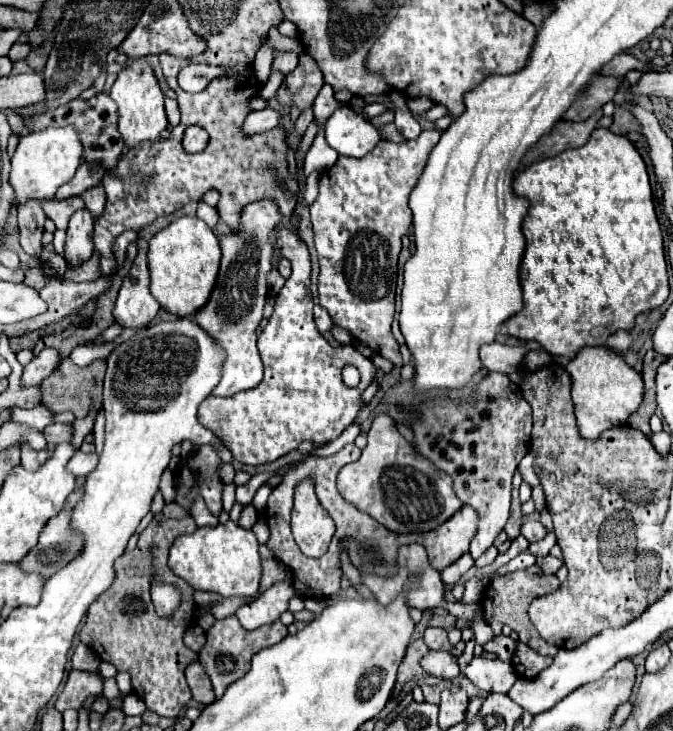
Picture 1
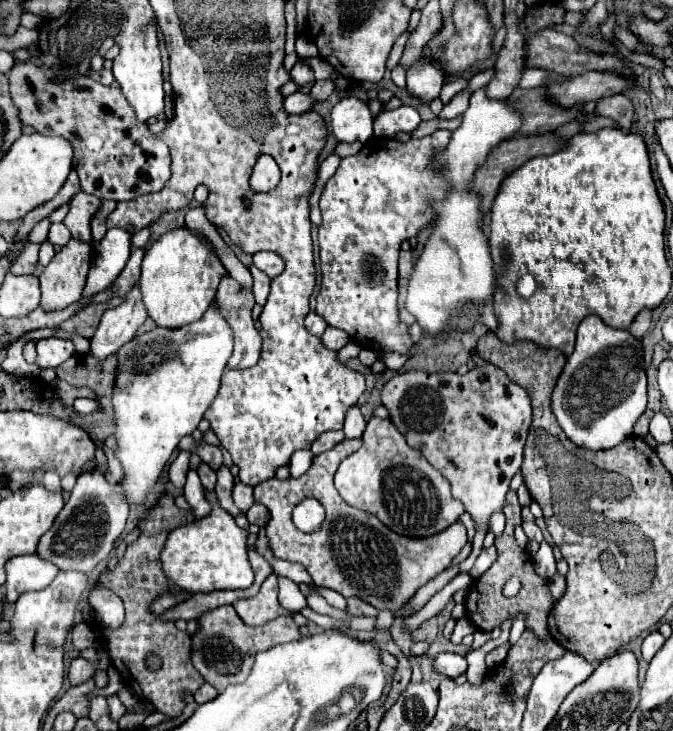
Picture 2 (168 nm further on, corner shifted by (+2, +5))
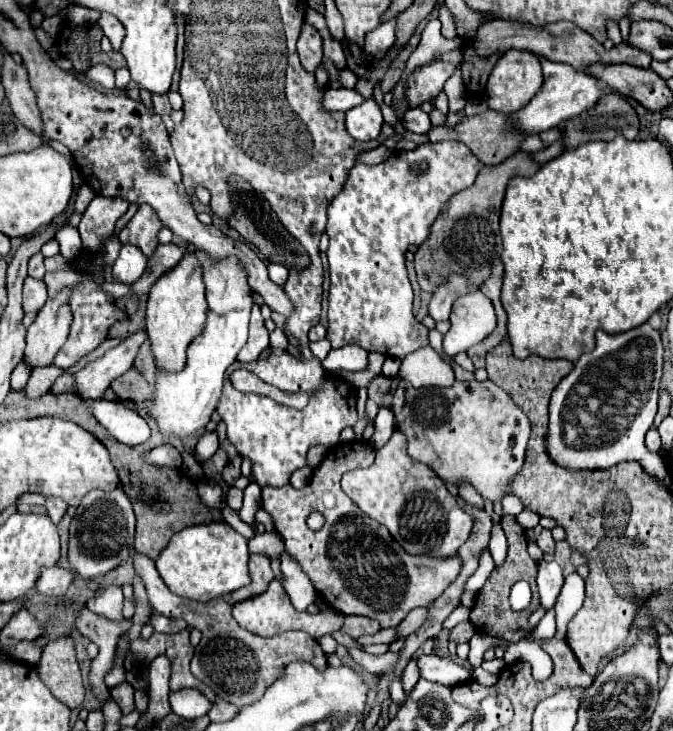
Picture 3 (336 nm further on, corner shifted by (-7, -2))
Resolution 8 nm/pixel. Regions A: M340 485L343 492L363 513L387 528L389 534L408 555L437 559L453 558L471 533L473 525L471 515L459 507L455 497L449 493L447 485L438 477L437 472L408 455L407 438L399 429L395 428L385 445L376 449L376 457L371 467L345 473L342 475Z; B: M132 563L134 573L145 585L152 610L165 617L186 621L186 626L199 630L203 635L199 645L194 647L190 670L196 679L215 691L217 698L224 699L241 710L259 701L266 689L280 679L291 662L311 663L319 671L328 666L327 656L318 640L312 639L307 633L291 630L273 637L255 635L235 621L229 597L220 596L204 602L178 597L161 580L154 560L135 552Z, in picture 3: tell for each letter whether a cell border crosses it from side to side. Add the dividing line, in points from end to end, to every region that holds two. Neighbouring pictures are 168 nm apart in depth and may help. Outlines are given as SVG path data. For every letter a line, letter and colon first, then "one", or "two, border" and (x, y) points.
A: one
B: one

